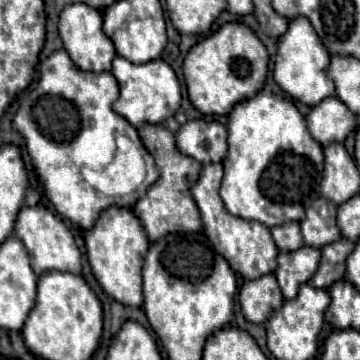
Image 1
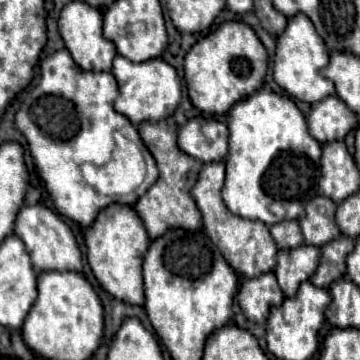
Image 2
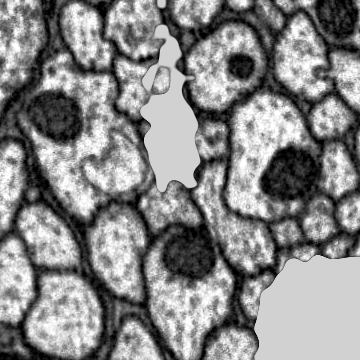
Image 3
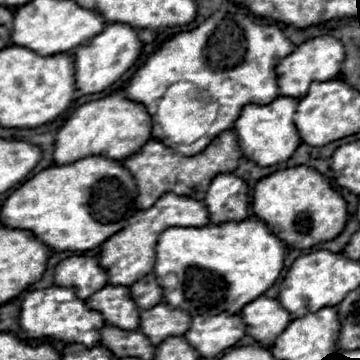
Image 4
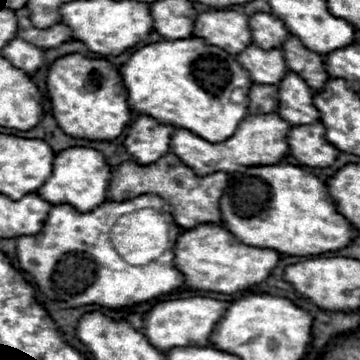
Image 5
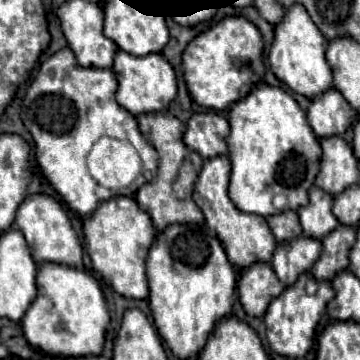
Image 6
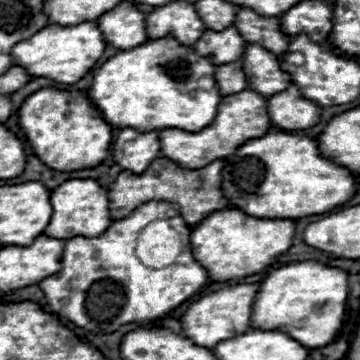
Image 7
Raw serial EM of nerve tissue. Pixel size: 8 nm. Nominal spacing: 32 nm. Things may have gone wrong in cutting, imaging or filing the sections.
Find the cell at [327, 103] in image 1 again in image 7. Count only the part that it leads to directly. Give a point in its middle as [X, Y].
[124, 27]

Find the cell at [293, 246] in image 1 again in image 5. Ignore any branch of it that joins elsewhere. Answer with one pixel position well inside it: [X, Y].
[263, 98]

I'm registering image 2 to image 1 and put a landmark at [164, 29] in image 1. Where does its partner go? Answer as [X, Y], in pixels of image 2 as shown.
[164, 29]

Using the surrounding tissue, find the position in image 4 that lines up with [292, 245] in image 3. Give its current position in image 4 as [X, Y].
[133, 301]

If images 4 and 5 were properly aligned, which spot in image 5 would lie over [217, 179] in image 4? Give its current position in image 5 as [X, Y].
[147, 162]

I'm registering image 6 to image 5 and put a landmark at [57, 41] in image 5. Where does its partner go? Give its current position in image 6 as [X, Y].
[266, 15]

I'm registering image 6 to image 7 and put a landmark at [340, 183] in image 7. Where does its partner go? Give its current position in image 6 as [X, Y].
[188, 340]

